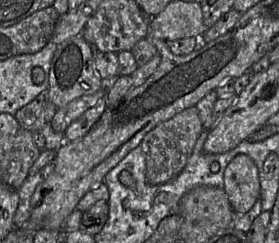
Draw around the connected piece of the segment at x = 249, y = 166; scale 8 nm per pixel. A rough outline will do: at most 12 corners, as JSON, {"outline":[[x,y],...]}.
{"outline":[[239,154],[227,166],[224,190],[236,214],[255,205],[257,165]]}

